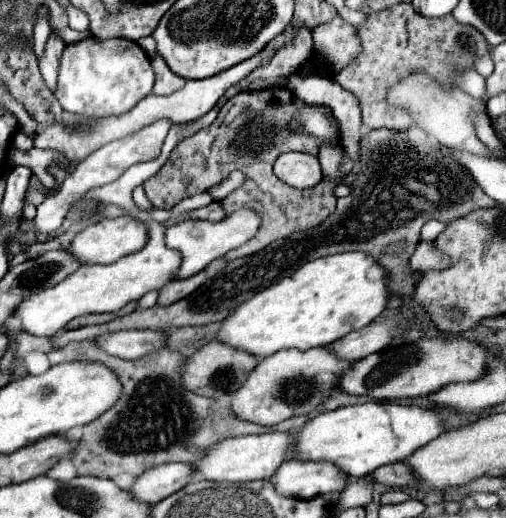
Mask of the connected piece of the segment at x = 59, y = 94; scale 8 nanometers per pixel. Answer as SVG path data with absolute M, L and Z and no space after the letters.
M85 38L75 44L67 44L59 60L59 80L55 98L61 108L85 118L107 118L129 112L141 98L153 92L155 74L145 50L133 40L125 38Z

